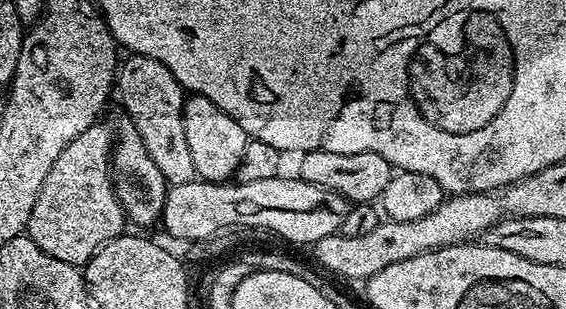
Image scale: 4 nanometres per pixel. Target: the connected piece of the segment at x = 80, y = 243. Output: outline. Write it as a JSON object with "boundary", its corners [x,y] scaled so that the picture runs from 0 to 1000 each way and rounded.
{"boundary":[[[178,405],[154,417],[154,430],[140,430],[111,495],[104,495],[104,521],[90,534],[90,560],[76,586],[76,612],[69,612],[69,638],[62,638],[62,663],[55,676],[55,702],[48,757],[51,770],[76,806],[97,845],[122,851],[127,864],[141,867],[155,851],[157,835],[189,780],[223,744],[224,712],[221,683],[207,654],[207,628],[200,618],[200,570],[196,563],[196,450],[186,440]]]}

